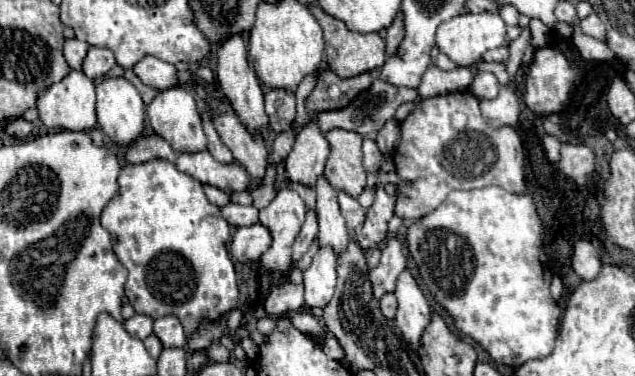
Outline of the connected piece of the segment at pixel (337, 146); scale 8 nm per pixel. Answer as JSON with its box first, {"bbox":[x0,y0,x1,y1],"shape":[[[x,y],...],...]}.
{"bbox":[324,130,366,198],"shape":[[[330,130],[326,132],[326,140],[330,142],[330,156],[324,168],[324,176],[328,182],[358,198],[366,188],[366,168],[362,164],[362,138],[356,132],[348,130]]]}

